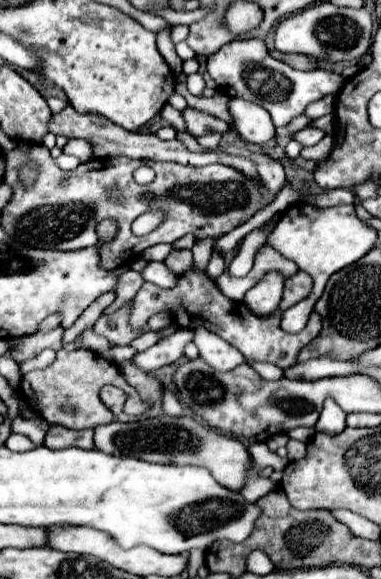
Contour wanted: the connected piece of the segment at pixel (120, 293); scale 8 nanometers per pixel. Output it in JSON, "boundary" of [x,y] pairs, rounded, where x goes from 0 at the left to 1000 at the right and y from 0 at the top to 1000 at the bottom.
{"boundary":[[[328,465],[312,482],[307,482],[307,492],[302,492],[302,520],[297,527],[286,527],[270,544],[297,544],[312,530],[323,530],[333,520],[349,516],[349,506],[360,506],[360,499],[375,492],[375,478],[370,472],[349,468],[349,465]]]}

